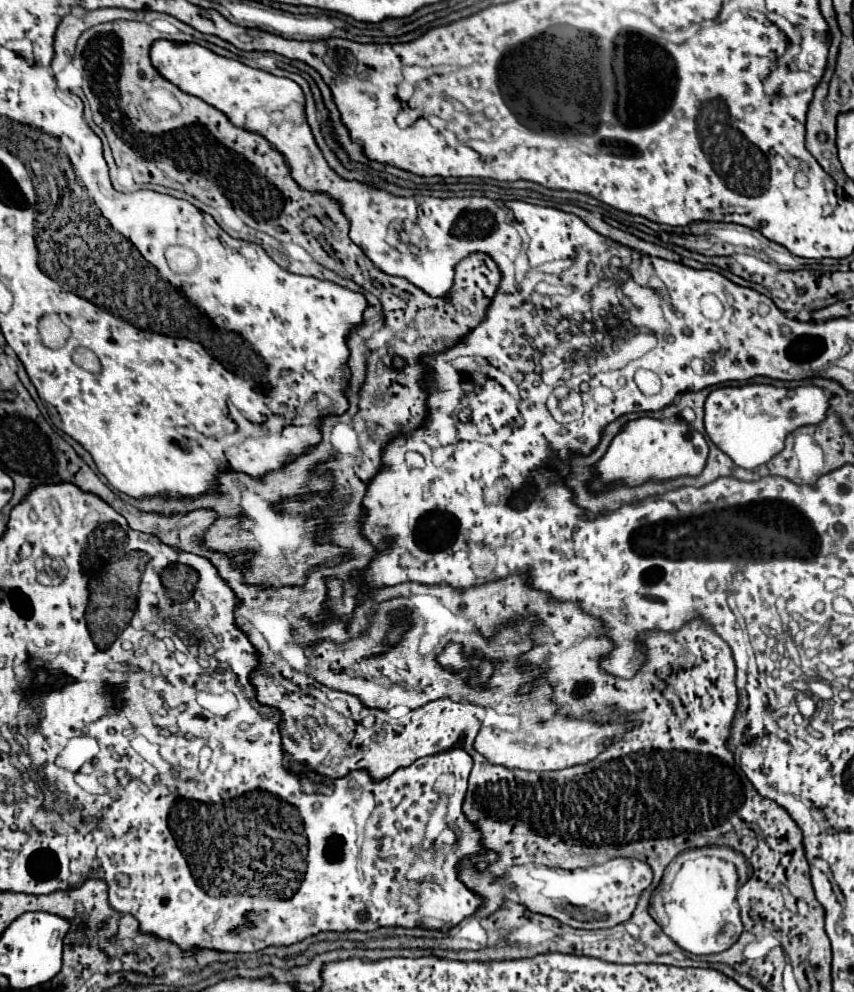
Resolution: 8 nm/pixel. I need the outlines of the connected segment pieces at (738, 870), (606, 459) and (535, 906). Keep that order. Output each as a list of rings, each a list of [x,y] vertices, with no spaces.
[[[705,846],[705,848],[690,848],[681,852],[671,864],[675,866],[685,864],[687,886],[685,886],[685,894],[679,894],[679,898],[675,898],[675,894],[669,890],[669,884],[663,882],[659,886],[659,890],[651,898],[651,912],[657,924],[675,944],[679,944],[683,950],[691,954],[715,954],[715,952],[723,952],[731,948],[743,932],[743,922],[741,922],[739,906],[737,906],[737,890],[751,878],[751,872],[753,872],[751,864],[747,864],[747,858],[729,846]]]
[[[639,418],[613,438],[607,454],[597,464],[597,478],[591,482],[593,490],[603,490],[609,482],[623,482],[627,486],[639,486],[647,480],[669,480],[677,476],[697,476],[707,462],[707,442],[693,426],[681,422],[663,422],[655,418]]]
[[[613,858],[605,864],[577,870],[547,868],[541,864],[519,864],[505,870],[501,878],[511,892],[517,894],[517,902],[523,904],[529,912],[551,916],[561,924],[579,930],[605,930],[621,922],[627,922],[639,896],[653,882],[651,866],[635,858]]]

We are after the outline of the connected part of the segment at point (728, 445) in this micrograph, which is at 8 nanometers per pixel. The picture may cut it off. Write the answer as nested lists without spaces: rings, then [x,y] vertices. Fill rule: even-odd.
[[[769,384],[723,386],[723,388],[713,390],[705,402],[705,430],[707,430],[707,436],[713,440],[713,444],[719,450],[723,450],[737,466],[757,468],[757,466],[769,462],[773,456],[777,456],[783,450],[787,434],[791,434],[799,426],[823,422],[827,418],[827,410],[829,410],[829,396],[819,386],[799,386],[795,390],[775,388]],[[789,412],[795,412],[797,416],[793,420],[789,420]]]

